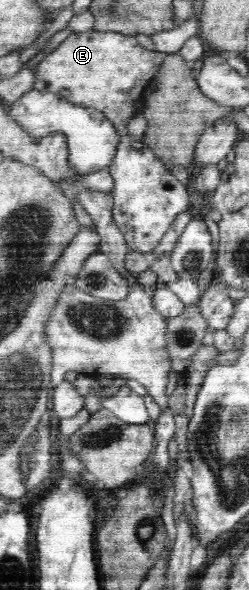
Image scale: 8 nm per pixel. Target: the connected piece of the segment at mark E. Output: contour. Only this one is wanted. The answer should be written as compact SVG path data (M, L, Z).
M94 28L90 31L72 32L37 65L33 89L54 93L62 99L69 100L70 103L101 111L106 119L113 123L120 135L126 136L128 121L144 110L146 95L154 89L154 77L157 77L159 67L166 56L164 52L142 46L133 35L112 31L100 32L95 31Z

